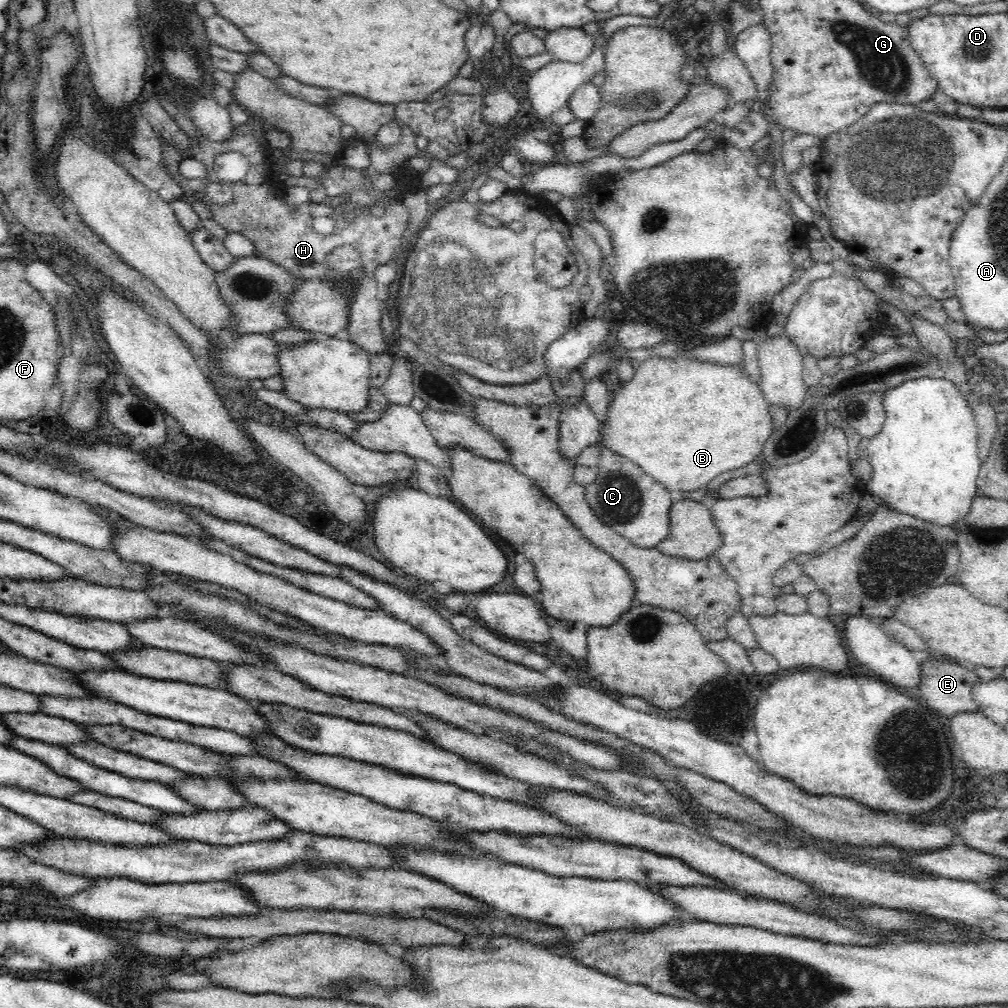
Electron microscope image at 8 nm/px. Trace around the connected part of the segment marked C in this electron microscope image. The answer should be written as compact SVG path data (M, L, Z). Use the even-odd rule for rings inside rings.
M596 447L601 450L598 478L586 486L586 501L596 516L617 534L637 547L651 549L670 533L669 512L676 496L664 490L660 482L654 482L654 478L644 474L628 458L616 455L610 449Z

